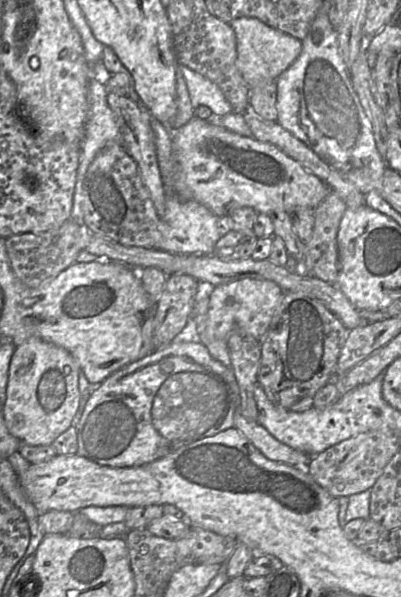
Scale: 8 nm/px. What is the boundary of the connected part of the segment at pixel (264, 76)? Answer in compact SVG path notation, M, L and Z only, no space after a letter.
M240 17L230 22L236 36L236 65L250 90L263 81L277 79L299 56L301 41L262 21L251 17Z

